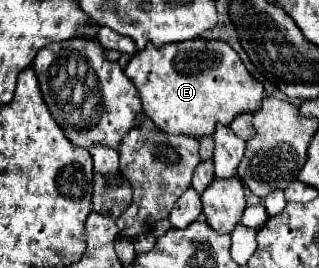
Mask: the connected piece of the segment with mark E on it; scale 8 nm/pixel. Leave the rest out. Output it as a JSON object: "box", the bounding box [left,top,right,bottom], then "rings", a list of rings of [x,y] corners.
{"box":[124,39,264,135],"rings":[[[190,39],[162,47],[148,43],[144,51],[130,57],[124,73],[140,93],[142,113],[170,135],[212,135],[216,123],[230,125],[240,111],[256,111],[264,93],[262,83],[248,73],[238,53],[224,41]]]}

